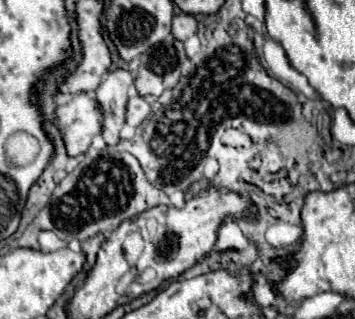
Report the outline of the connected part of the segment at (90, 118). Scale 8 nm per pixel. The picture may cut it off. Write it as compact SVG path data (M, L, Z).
M84 93L74 95L64 105L58 105L54 115L54 123L70 157L84 153L90 147L92 137L100 133L100 109L96 101Z

